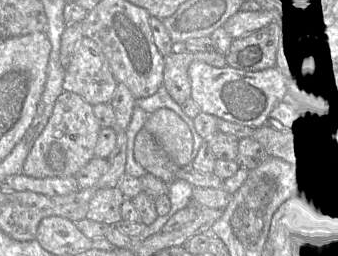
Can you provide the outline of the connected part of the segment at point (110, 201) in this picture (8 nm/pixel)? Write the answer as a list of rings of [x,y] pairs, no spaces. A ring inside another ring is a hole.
[[[118,187],[98,189],[92,196],[86,219],[114,225],[121,221],[121,205],[126,198]]]

